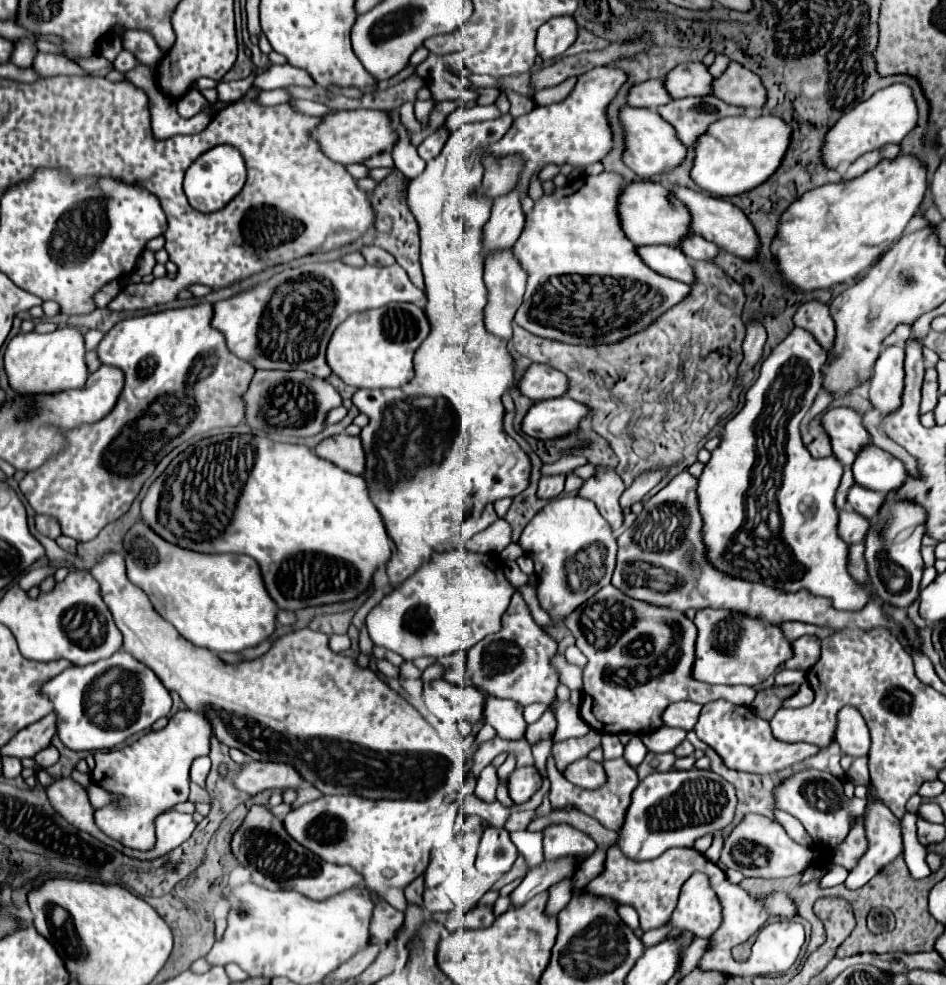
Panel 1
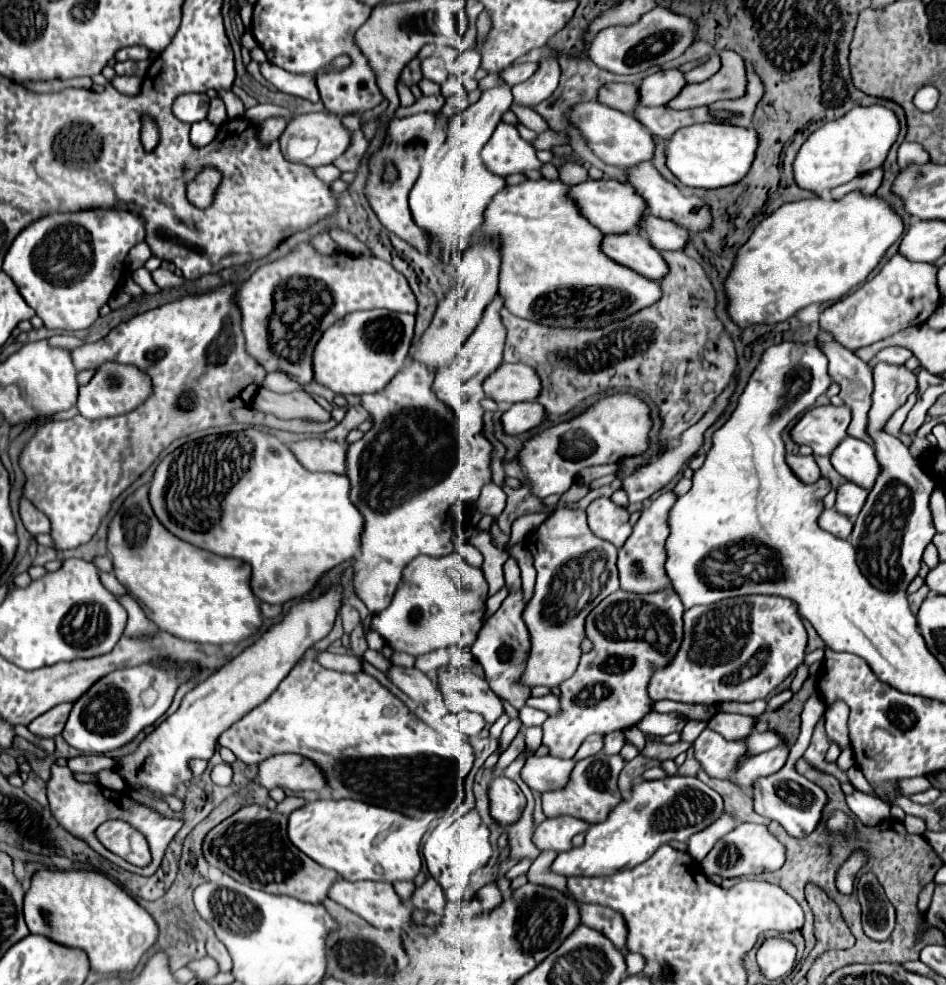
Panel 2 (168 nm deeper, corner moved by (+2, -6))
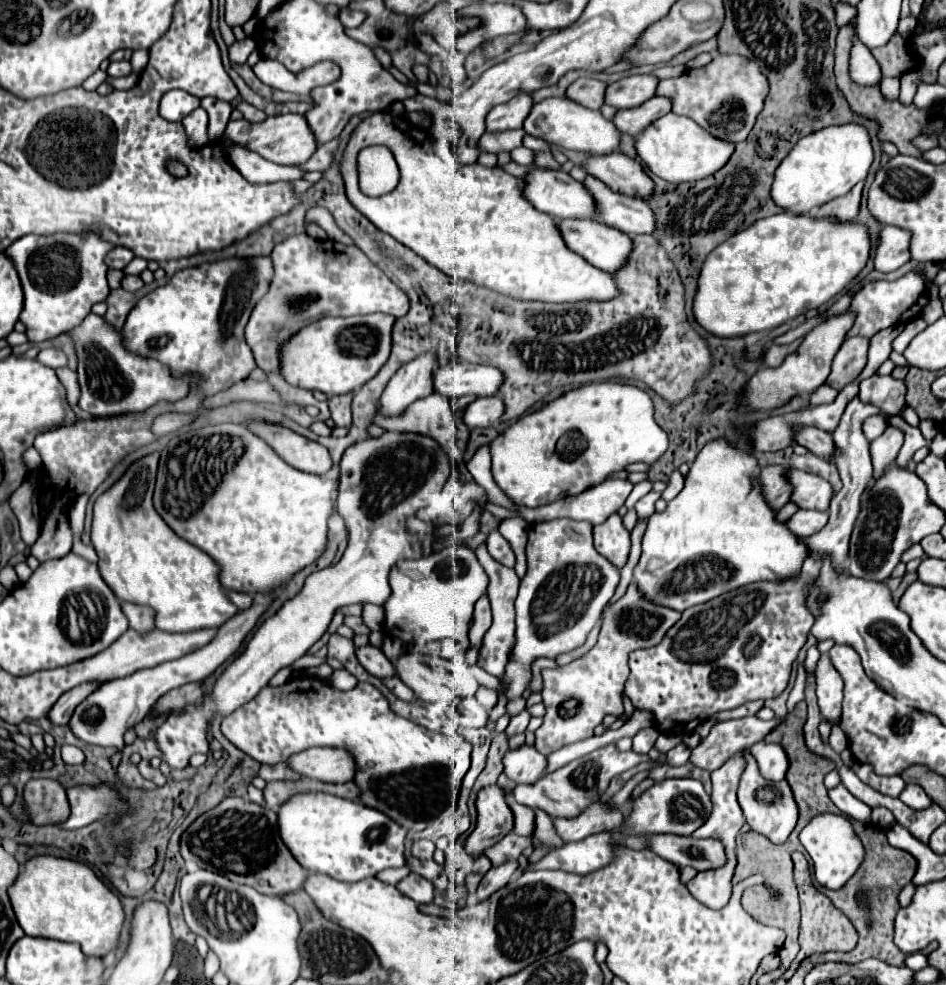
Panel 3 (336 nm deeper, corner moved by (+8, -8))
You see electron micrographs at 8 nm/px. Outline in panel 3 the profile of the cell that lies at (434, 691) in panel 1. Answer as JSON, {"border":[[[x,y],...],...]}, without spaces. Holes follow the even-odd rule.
{"border":[[[370,644],[364,646],[364,648],[356,648],[356,656],[358,656],[360,664],[362,664],[372,676],[376,676],[376,678],[380,678],[380,680],[398,676],[394,664],[382,654],[382,650],[378,650],[378,648],[370,646]]]}

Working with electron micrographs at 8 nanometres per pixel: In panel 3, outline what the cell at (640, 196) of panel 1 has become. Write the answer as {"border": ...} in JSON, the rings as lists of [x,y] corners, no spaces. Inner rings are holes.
{"border":[[[534,168],[526,178],[524,178],[526,186],[524,186],[524,196],[532,202],[532,206],[536,206],[538,210],[550,214],[554,220],[564,220],[564,218],[596,218],[598,216],[598,208],[596,202],[592,198],[592,194],[586,190],[586,186],[578,180],[574,180],[570,174],[562,172],[562,170],[542,170],[542,168]]]}

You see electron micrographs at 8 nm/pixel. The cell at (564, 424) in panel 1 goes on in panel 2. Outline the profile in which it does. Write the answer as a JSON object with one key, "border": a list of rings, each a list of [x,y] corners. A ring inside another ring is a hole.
{"border":[[[520,402],[512,404],[500,420],[506,434],[520,434],[538,426],[544,420],[544,414],[546,412],[538,402]]]}

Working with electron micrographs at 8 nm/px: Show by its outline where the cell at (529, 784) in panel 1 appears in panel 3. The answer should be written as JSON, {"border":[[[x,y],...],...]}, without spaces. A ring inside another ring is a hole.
{"border":[[[498,784],[484,786],[476,798],[478,822],[474,832],[468,836],[464,850],[470,856],[482,854],[486,848],[494,846],[502,836],[506,836],[514,826],[514,814],[506,802],[506,792]]]}

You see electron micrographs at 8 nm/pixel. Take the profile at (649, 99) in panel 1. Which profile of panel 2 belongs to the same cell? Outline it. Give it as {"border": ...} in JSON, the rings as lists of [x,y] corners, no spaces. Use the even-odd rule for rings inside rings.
{"border":[[[604,84],[598,88],[600,104],[610,106],[614,110],[630,114],[638,104],[638,86],[636,84]]]}

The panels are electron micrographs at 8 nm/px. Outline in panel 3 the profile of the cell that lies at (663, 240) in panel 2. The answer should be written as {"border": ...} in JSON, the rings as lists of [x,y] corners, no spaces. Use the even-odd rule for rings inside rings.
{"border":[[[586,176],[584,186],[594,194],[598,202],[598,220],[622,230],[628,236],[654,234],[656,214],[642,198],[626,198],[624,194],[612,192],[604,182],[594,176]]]}

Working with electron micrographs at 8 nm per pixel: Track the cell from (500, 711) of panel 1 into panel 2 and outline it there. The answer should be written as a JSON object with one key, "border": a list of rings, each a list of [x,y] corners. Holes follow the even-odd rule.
{"border":[[[442,666],[436,670],[436,676],[432,680],[436,680],[436,688],[440,688],[440,696],[444,696],[444,702],[450,712],[478,712],[486,718],[488,724],[494,724],[504,712],[500,698],[488,688],[488,682],[476,676],[468,666]]]}

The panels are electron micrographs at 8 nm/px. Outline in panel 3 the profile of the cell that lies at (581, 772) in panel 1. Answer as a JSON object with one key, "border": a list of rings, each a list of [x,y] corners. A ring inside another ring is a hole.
{"border":[[[522,746],[518,750],[508,750],[504,756],[504,774],[516,784],[534,784],[546,772],[546,756],[532,746]]]}

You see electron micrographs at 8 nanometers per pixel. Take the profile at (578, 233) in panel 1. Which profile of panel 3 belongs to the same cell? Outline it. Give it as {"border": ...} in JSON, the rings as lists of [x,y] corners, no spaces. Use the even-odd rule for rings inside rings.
{"border":[[[376,112],[360,122],[354,130],[342,164],[340,164],[346,196],[348,200],[382,232],[394,236],[400,244],[416,252],[420,258],[430,262],[434,268],[446,272],[452,278],[470,280],[478,286],[490,288],[498,294],[510,296],[514,300],[532,300],[532,302],[552,302],[552,304],[574,304],[574,302],[608,302],[618,298],[622,292],[614,282],[610,272],[604,272],[596,266],[590,266],[580,254],[572,252],[560,228],[554,220],[546,214],[536,210],[526,198],[522,198],[524,180],[516,178],[502,168],[484,168],[480,164],[458,166],[454,170],[444,170],[444,162],[436,160],[432,152],[432,138],[428,130],[414,126],[406,116],[390,116],[386,112]],[[382,144],[388,146],[398,162],[400,168],[400,182],[398,186],[384,196],[370,198],[364,196],[358,188],[358,170],[356,170],[356,156],[362,148]]]}

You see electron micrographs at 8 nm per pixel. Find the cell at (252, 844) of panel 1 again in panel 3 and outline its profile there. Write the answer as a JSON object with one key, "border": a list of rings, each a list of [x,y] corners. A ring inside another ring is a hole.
{"border":[[[224,798],[220,806],[202,814],[182,834],[180,852],[184,860],[190,860],[204,870],[222,874],[236,884],[252,886],[270,896],[302,890],[310,874],[302,864],[298,864],[282,842],[278,832],[278,816],[272,810],[264,810],[262,806],[244,798]]]}

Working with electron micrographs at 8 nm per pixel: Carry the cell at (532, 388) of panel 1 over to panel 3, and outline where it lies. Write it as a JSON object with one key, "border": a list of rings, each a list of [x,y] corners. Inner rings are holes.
{"border":[[[448,362],[434,374],[434,388],[448,398],[456,396],[496,396],[506,376],[494,366],[480,364],[454,364]]]}

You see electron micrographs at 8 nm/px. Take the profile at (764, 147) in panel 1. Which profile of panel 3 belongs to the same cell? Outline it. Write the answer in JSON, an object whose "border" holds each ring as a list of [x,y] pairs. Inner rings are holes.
{"border":[[[670,112],[658,118],[658,122],[654,122],[652,126],[648,126],[642,136],[638,136],[636,150],[638,156],[648,164],[652,174],[660,176],[666,182],[682,184],[682,182],[696,182],[718,172],[734,154],[734,144],[712,136],[694,120]]]}

